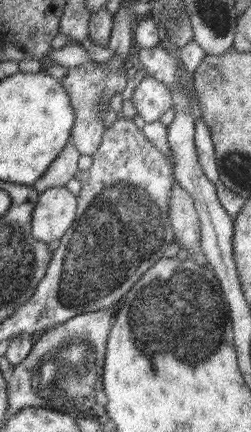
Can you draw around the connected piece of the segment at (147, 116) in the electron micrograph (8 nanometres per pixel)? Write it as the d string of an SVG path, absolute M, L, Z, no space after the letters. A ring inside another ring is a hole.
M147 74L128 98L137 108L143 123L151 123L157 121L167 109L171 109L173 98L170 95L169 87Z

